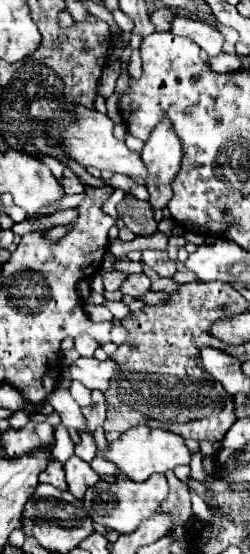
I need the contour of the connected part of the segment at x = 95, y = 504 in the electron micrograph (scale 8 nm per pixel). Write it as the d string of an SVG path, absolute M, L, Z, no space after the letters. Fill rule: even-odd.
M117 474L113 484L109 484L105 480L99 480L93 488L89 488L85 498L83 498L83 504L89 512L89 516L97 524L125 534L125 532L137 530L139 522L147 520L149 516L155 516L159 512L161 502L167 498L167 492L169 492L169 486L167 486L165 474L153 474L147 482L133 482L127 476Z

